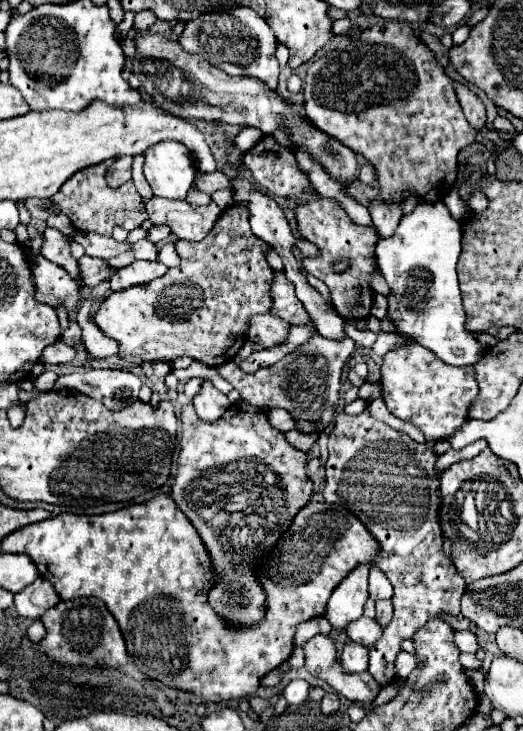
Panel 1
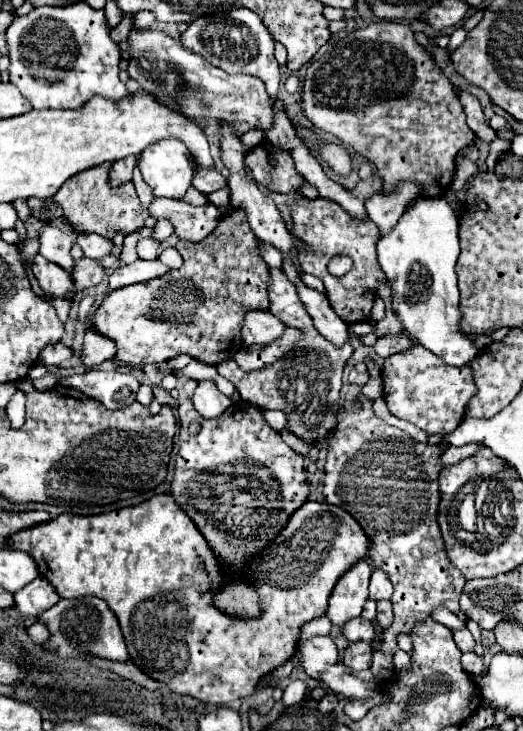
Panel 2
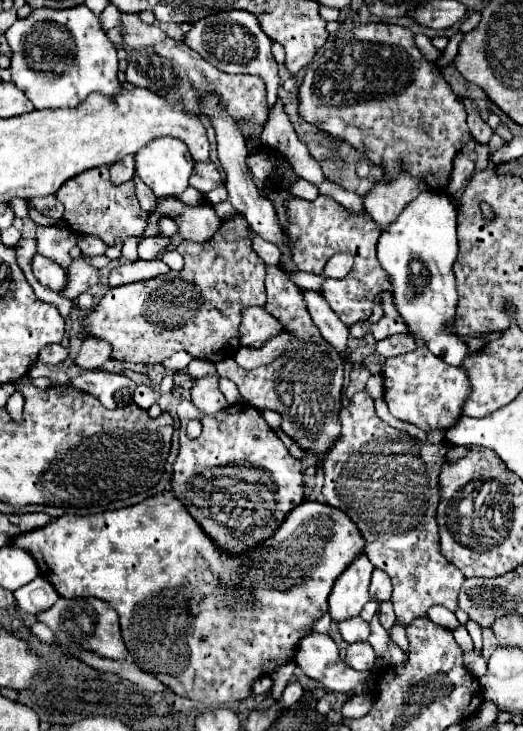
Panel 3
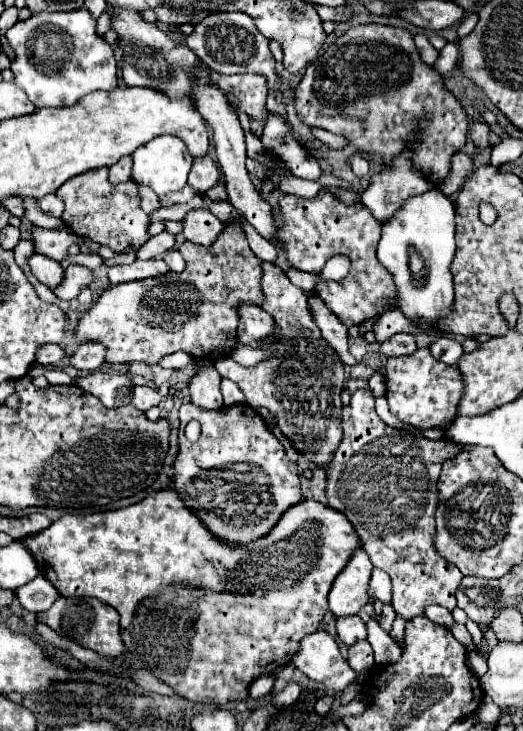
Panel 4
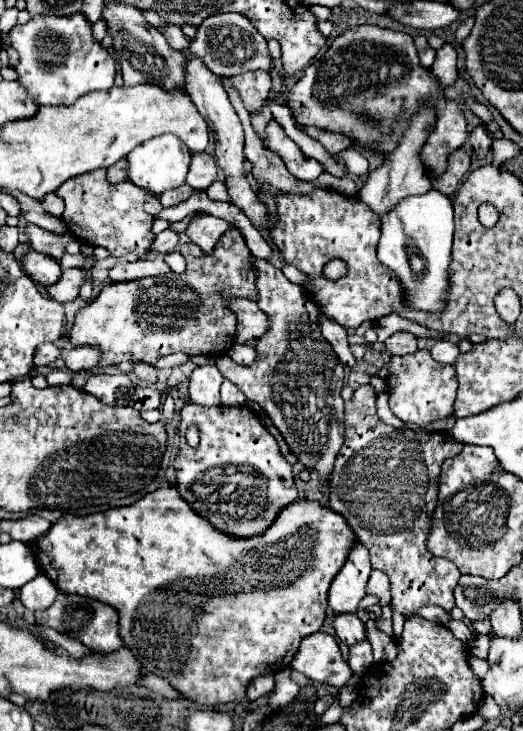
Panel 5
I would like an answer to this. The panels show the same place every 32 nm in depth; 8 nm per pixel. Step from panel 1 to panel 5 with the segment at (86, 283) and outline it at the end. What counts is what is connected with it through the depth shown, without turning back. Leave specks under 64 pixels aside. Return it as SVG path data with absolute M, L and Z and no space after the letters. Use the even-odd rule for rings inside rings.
M70 268L70 270L62 272L62 276L56 284L46 286L46 292L50 294L52 300L64 304L78 296L78 290L82 284L84 284L84 272L80 268Z

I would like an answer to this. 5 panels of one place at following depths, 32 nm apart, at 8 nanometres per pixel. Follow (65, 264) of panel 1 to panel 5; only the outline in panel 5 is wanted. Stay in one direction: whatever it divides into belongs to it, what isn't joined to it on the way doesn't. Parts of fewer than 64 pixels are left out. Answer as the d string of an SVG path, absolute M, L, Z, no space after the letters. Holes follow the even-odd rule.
M26 224L24 228L26 236L28 236L28 242L30 246L36 250L36 252L42 252L42 254L48 254L56 260L62 258L64 250L66 250L66 238L64 236L56 236L52 232L46 232L44 228L36 226L36 224Z

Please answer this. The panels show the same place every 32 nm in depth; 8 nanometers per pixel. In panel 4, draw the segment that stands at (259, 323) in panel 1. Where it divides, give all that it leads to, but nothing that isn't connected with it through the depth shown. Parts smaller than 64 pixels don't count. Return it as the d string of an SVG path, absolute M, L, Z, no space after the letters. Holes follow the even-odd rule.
M240 304L240 324L238 342L256 346L274 330L274 320L256 304Z

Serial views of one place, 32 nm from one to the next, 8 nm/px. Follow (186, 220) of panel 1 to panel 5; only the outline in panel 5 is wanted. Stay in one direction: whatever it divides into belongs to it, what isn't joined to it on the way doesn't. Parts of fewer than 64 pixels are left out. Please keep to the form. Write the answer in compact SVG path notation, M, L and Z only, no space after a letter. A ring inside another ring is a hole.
M202 214L192 220L186 234L196 246L200 246L204 250L204 254L212 254L222 232L228 232L230 228L232 228L230 222L226 222L222 218L214 218L210 214Z

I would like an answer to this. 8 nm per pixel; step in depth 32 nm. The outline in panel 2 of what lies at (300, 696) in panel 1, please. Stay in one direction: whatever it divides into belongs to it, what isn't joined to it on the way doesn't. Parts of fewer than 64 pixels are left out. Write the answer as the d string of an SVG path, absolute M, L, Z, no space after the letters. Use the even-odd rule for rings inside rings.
M292 680L292 682L284 688L284 696L282 696L284 706L298 704L298 702L306 696L306 690L308 690L308 686L306 686L302 680Z

